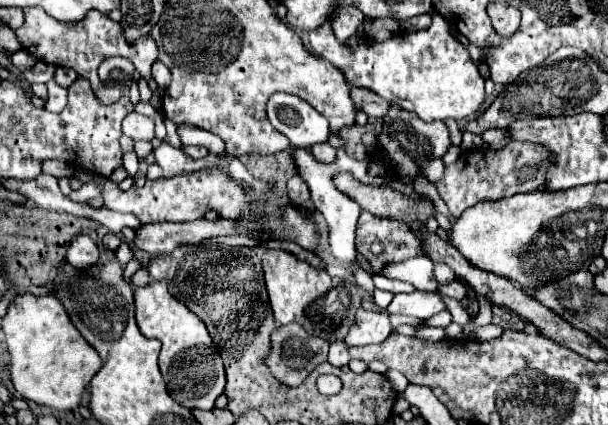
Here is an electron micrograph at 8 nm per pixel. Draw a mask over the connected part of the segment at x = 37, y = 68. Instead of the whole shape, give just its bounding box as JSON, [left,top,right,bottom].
[22,61,56,83]

